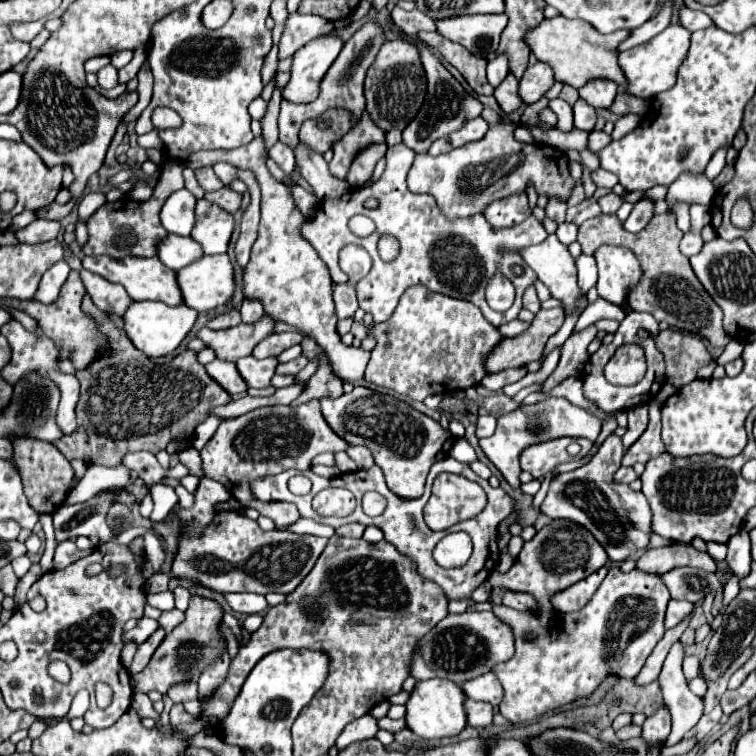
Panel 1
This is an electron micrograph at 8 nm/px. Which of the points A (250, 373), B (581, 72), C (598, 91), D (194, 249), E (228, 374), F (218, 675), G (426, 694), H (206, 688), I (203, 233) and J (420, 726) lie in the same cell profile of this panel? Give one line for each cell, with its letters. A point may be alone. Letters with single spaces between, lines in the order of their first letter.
A
B
C
D
E
F H
G J
I

